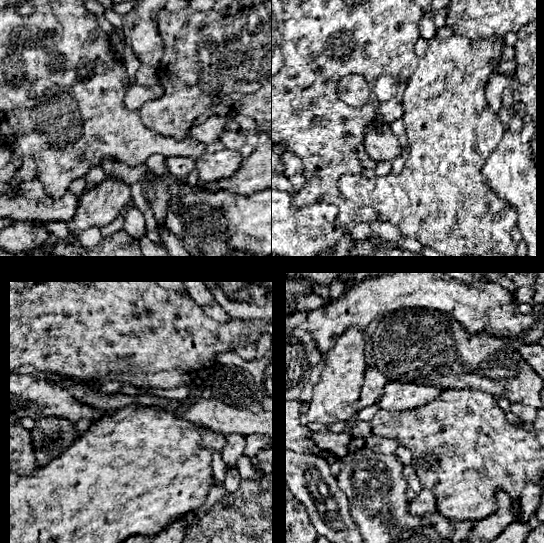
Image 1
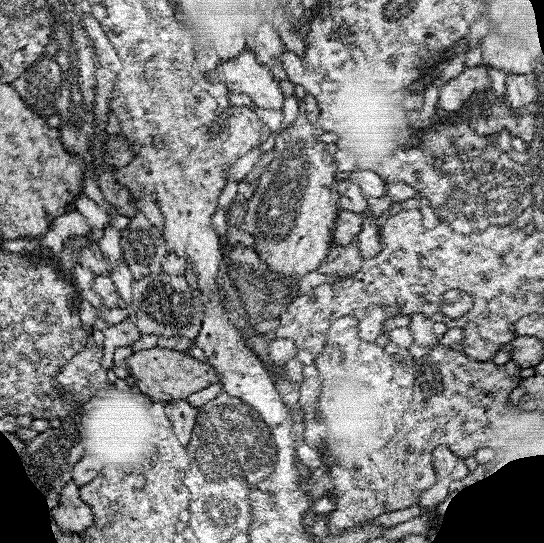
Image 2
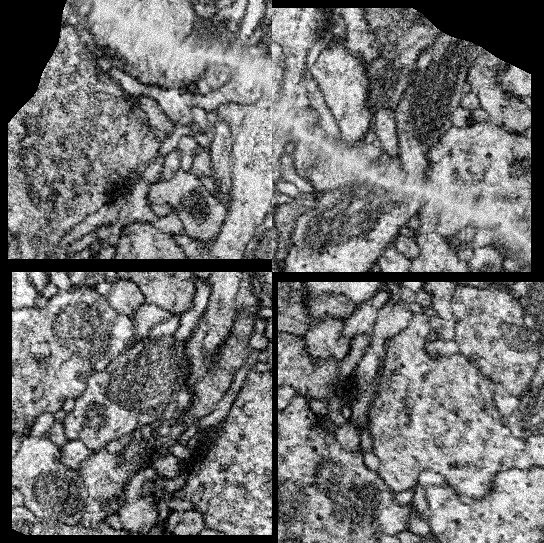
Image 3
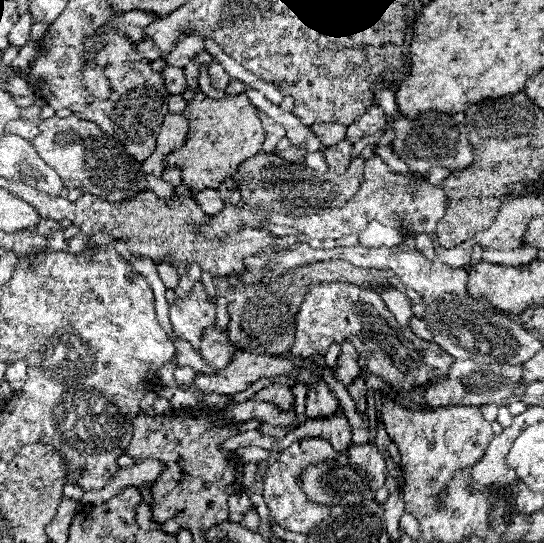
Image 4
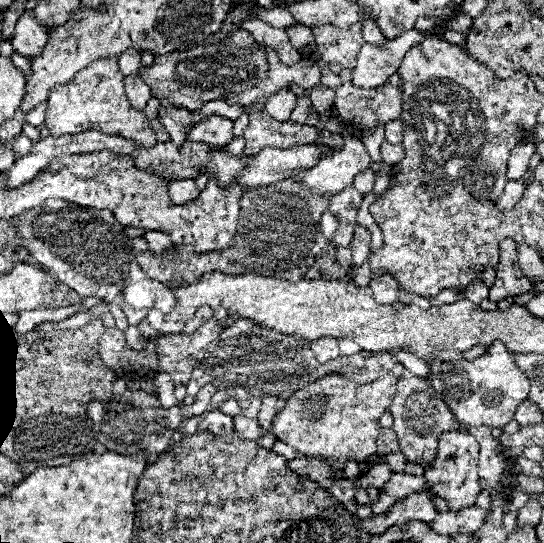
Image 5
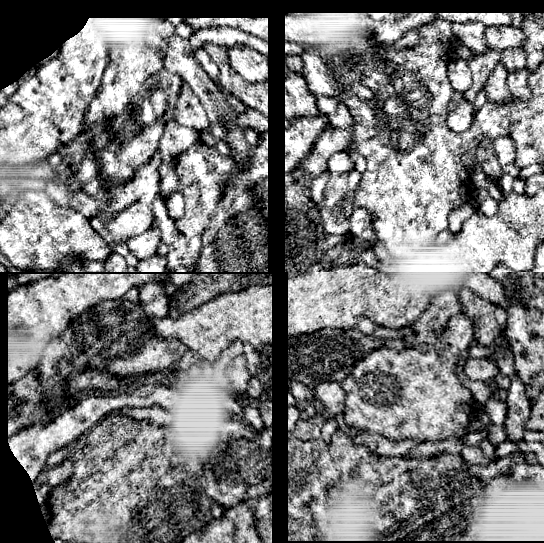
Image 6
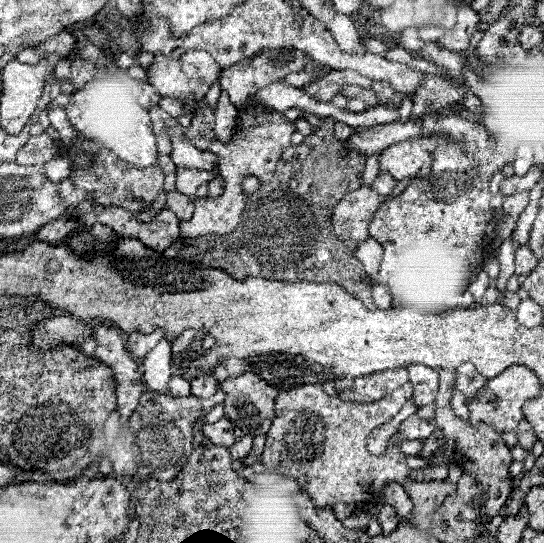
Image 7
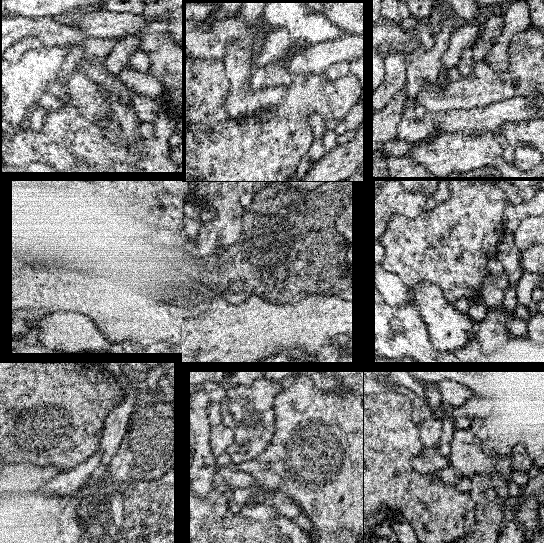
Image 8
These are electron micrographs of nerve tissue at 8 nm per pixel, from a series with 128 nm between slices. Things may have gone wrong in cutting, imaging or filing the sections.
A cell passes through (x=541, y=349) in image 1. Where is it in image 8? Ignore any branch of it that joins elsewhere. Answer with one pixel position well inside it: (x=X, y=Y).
(x=522, y=462)

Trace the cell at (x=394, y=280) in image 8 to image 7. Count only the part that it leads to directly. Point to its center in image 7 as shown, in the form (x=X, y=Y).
(x=381, y=296)

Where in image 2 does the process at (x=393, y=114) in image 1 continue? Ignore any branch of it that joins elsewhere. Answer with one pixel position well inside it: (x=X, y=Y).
(x=426, y=333)

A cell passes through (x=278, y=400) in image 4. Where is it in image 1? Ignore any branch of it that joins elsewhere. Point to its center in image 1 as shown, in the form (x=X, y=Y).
(x=347, y=20)

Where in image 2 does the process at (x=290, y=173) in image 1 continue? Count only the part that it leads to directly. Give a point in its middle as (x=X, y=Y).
(x=311, y=280)

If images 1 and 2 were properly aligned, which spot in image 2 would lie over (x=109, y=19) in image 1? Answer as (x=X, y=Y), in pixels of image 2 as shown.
(x=461, y=45)

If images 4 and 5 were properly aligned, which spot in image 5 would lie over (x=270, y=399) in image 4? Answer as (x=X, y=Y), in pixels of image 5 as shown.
(x=273, y=146)

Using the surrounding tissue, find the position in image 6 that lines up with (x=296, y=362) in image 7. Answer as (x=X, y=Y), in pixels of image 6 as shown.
(x=336, y=343)

